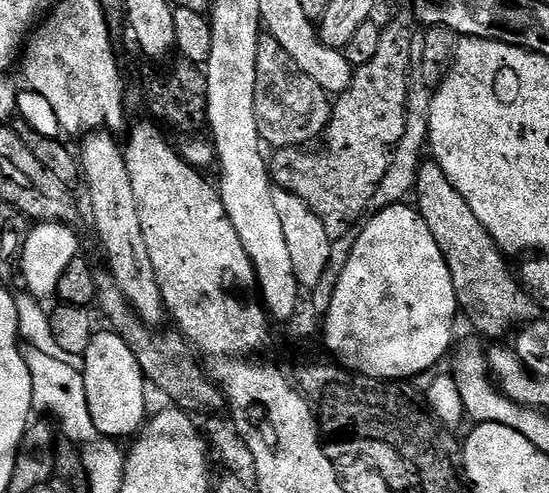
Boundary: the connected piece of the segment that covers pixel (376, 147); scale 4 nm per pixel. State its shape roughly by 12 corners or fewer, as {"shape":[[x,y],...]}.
{"shape":[[413,21],[332,105],[317,152],[277,148],[273,185],[333,242],[365,219],[406,130]]}

